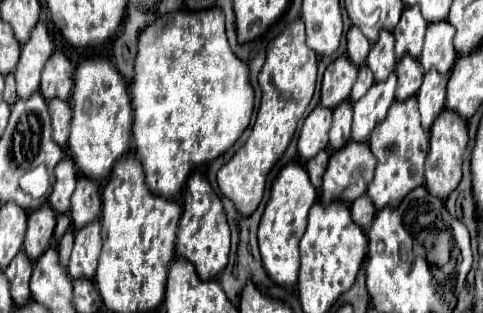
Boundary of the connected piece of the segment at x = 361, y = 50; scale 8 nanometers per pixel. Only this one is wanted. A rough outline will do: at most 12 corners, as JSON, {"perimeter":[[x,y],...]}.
{"perimeter":[[356,25],[350,27],[348,55],[362,65],[370,51],[370,41]]}

